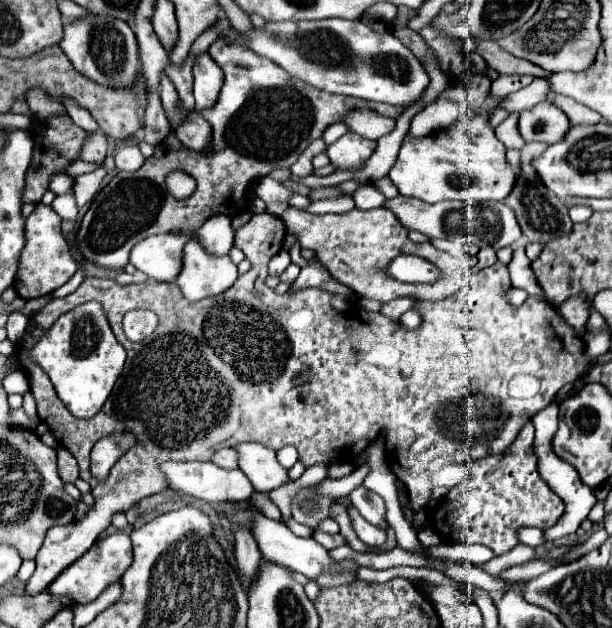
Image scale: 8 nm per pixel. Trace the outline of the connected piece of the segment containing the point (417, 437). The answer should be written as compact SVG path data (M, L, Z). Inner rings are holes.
M268 212L254 214L250 222L236 232L234 240L234 246L238 246L246 254L246 260L250 260L252 268L246 274L242 274L230 286L230 290L198 302L188 302L178 290L176 282L148 280L142 284L120 286L108 278L86 278L74 294L66 298L52 298L40 312L36 312L30 318L28 330L16 342L16 354L20 358L22 368L26 370L30 392L36 398L38 416L50 426L56 440L74 454L80 466L80 478L90 482L96 502L82 520L76 520L70 526L54 526L48 530L46 540L36 556L36 570L32 578L26 582L26 594L44 592L62 570L66 570L82 554L86 554L94 546L98 536L110 526L114 512L126 512L142 498L166 490L166 478L160 472L162 462L204 462L210 460L218 448L236 446L240 442L260 442L274 450L280 450L282 446L290 444L300 454L300 462L306 468L310 468L320 462L356 460L362 454L362 450L379 436L380 431L388 427L388 466L392 468L396 478L406 486L413 511L418 511L428 504L426 511L432 512L430 520L434 526L434 512L446 502L446 496L452 488L437 486L432 491L430 476L442 466L450 464L470 464L472 470L472 464L476 460L482 460L488 454L502 454L520 434L522 426L528 420L532 420L532 416L538 414L538 410L546 408L556 398L562 386L576 382L580 376L588 372L590 366L594 366L584 354L582 340L558 316L552 304L542 302L534 296L530 296L520 308L508 302L506 292L514 286L510 282L508 266L502 262L496 262L494 266L474 272L468 278L468 284L450 298L430 303L418 300L414 304L414 310L420 312L422 323L416 330L406 330L404 326L392 322L380 312L360 310L363 308L348 304L348 300L320 288L306 288L286 294L276 294L272 288L266 290L264 280L268 262L282 250L284 238L286 226L278 216L272 216ZM90 300L102 304L114 336L128 352L128 360L124 364L122 376L114 386L114 392L110 394L102 410L94 418L80 420L72 418L72 414L64 408L64 402L60 402L60 398L56 396L56 390L48 374L36 362L28 360L28 352L32 350L34 342L42 334L46 334L46 330L62 314ZM134 308L154 310L160 318L160 326L156 328L156 332L138 344L130 342L122 329L124 315ZM214 348L222 348L222 358ZM394 419L397 419L397 428L396 424L389 426ZM122 430L130 430L136 434L136 446L132 446L112 466L106 480L94 478L90 474L92 446L100 438Z

